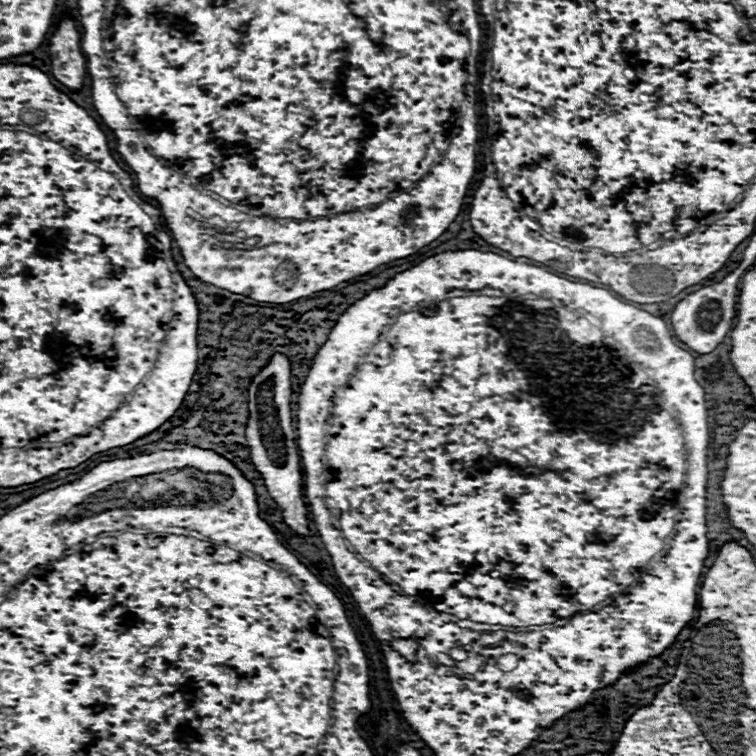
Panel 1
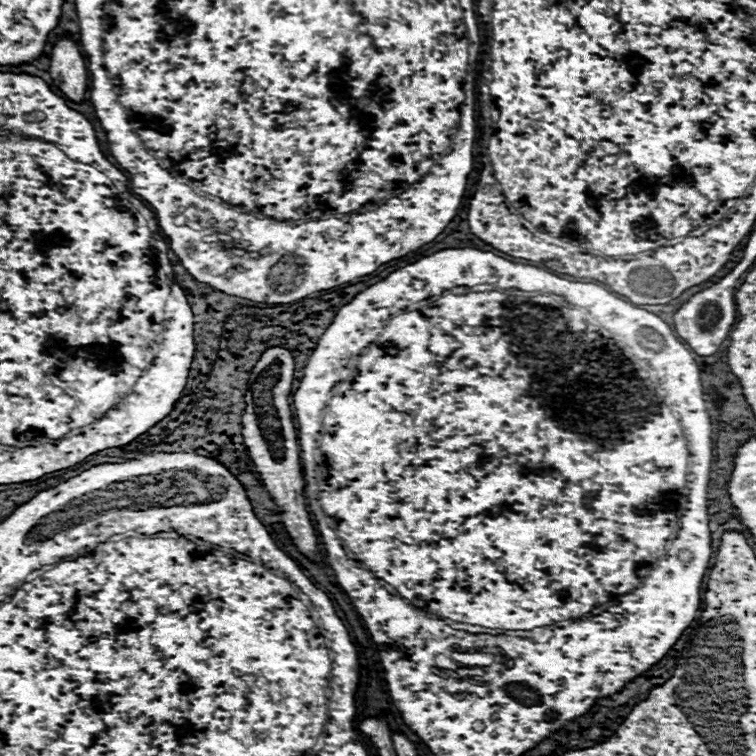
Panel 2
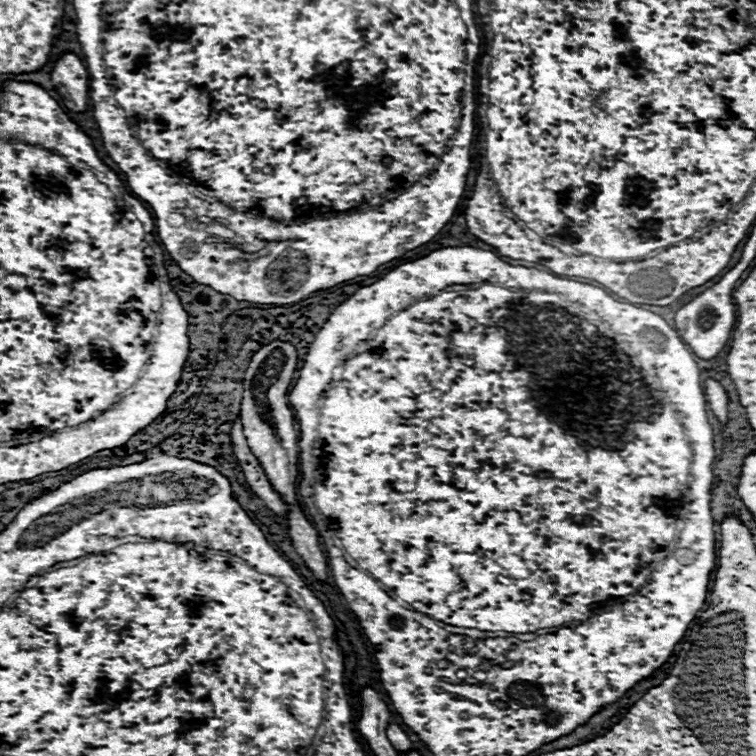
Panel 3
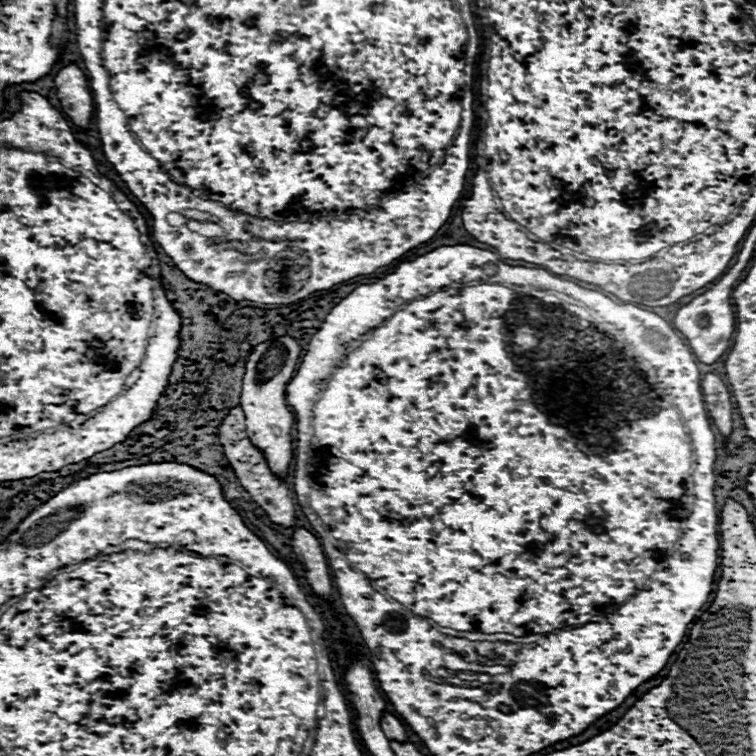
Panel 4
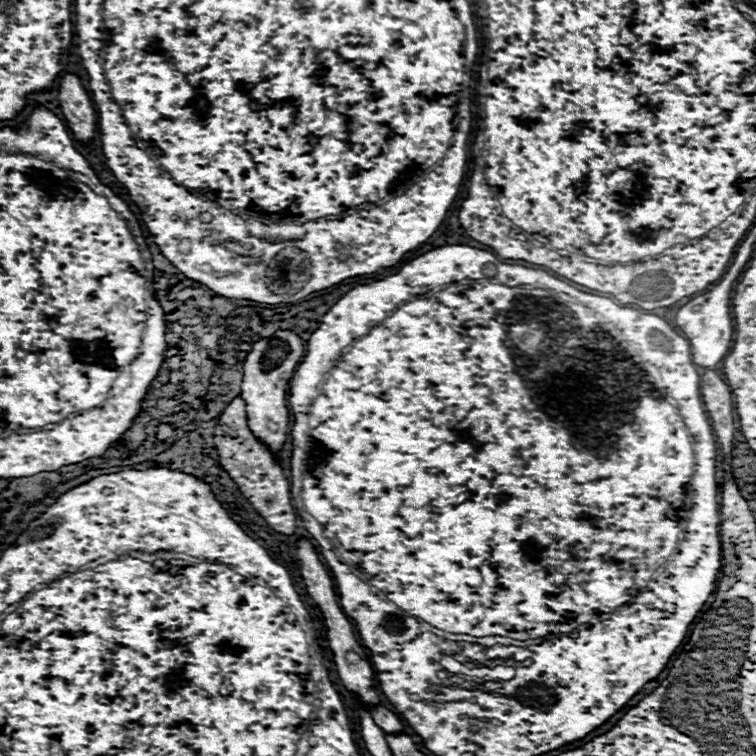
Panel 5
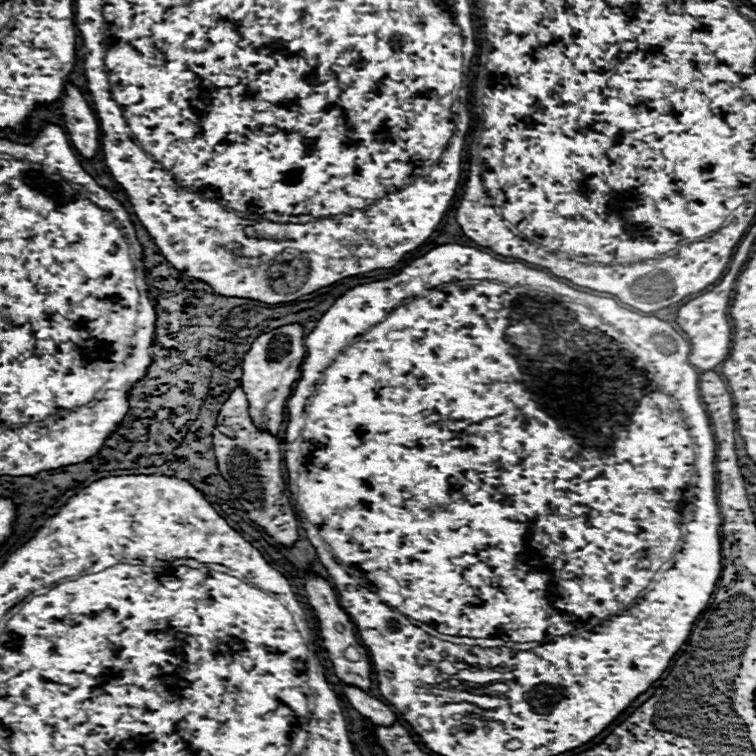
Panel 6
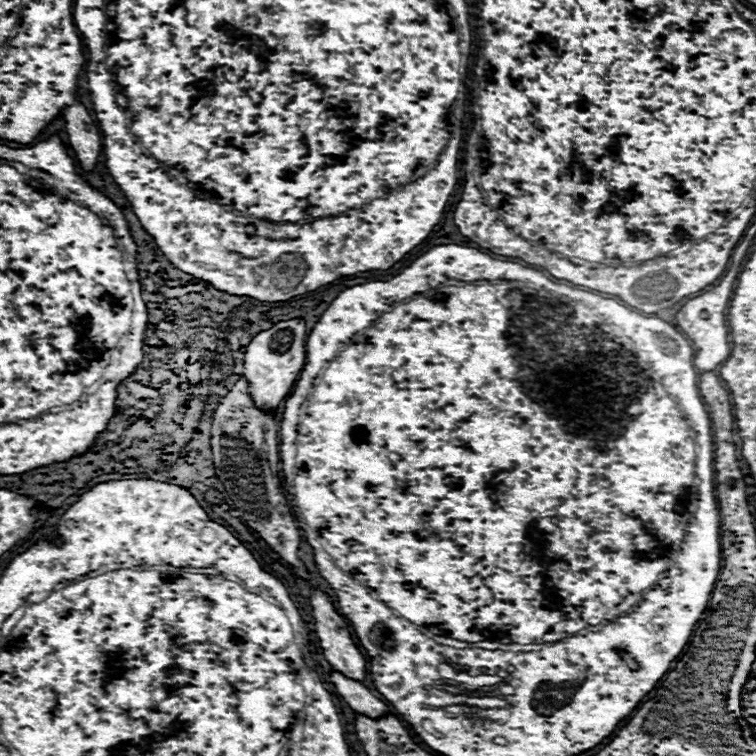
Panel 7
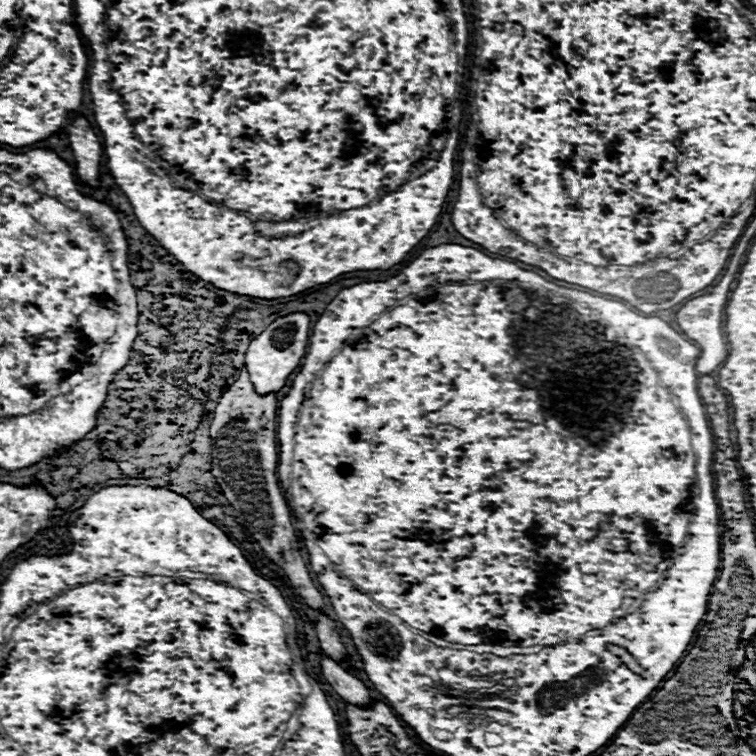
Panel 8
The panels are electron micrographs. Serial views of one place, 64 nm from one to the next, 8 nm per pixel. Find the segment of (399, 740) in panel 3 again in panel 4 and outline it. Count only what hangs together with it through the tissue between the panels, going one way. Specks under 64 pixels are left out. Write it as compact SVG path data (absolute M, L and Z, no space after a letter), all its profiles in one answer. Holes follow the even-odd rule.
M384 712L382 714L382 718L380 718L380 726L382 726L382 730L384 730L384 734L390 738L390 740L406 740L408 736L406 736L406 730L404 730L404 726L402 726L402 722L396 718L396 716L392 716L390 712Z

